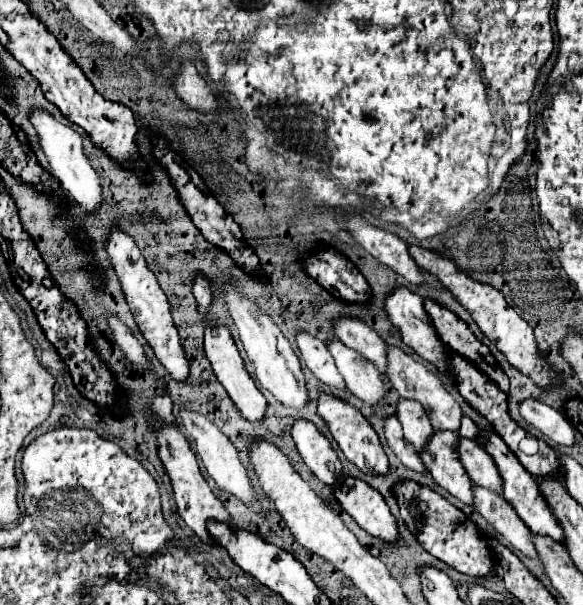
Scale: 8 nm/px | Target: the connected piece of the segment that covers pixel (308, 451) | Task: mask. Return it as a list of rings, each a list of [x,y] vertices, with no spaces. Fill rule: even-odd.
[[[297,419],[291,425],[291,437],[297,445],[299,455],[303,457],[305,465],[327,485],[335,485],[343,473],[341,461],[333,451],[331,443],[317,431],[311,421]]]

